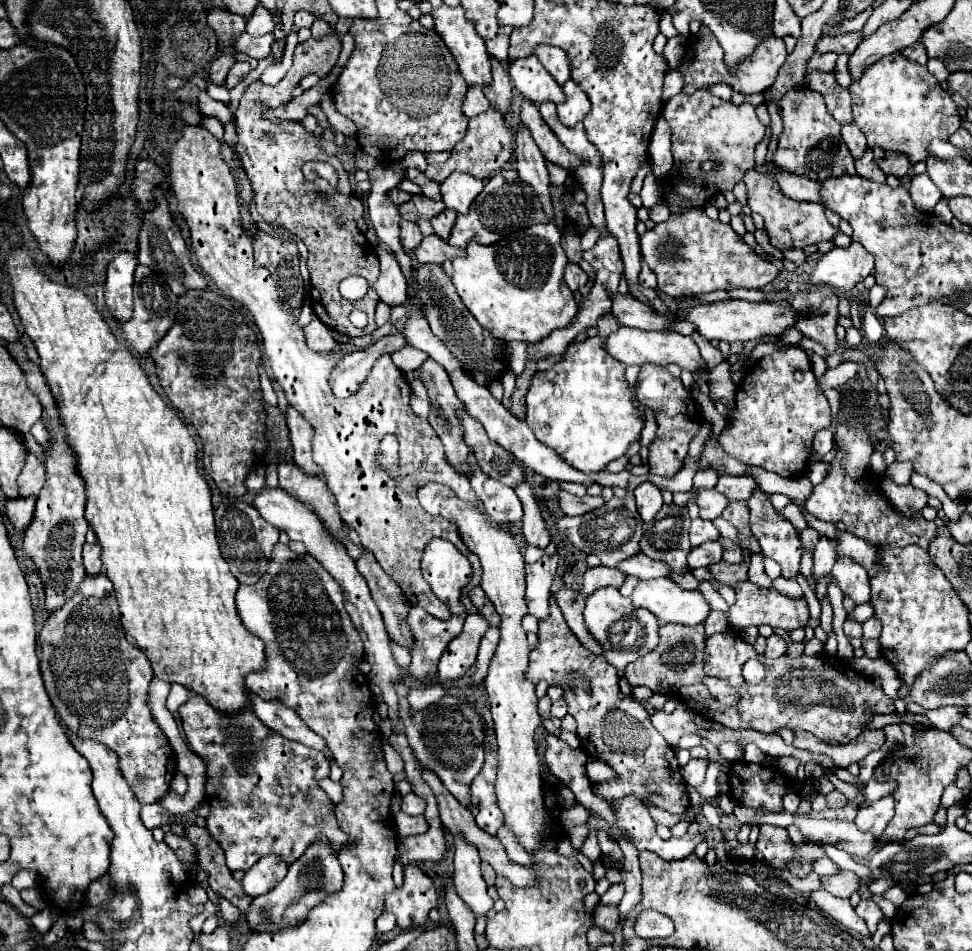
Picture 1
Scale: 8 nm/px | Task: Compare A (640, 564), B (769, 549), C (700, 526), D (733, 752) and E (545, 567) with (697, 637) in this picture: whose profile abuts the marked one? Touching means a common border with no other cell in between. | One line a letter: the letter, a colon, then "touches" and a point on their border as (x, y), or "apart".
A: apart
B: apart
C: apart
D: apart
E: apart

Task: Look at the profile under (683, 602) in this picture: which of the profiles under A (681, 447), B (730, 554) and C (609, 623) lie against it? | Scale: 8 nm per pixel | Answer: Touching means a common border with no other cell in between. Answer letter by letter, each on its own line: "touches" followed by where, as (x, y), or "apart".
A: apart
B: apart
C: touches (645, 608)

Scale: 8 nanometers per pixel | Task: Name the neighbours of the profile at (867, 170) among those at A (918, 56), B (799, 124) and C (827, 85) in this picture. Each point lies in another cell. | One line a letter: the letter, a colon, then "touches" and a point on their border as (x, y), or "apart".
A: apart
B: touches (853, 166)
C: apart

